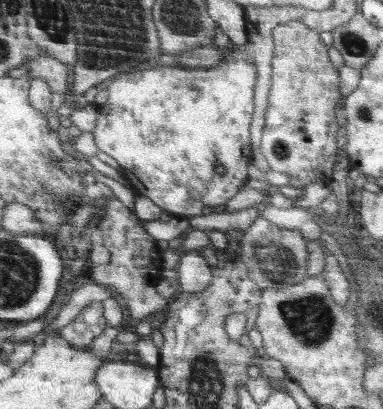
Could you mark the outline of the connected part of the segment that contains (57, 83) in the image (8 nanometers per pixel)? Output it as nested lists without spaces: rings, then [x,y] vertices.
[[[44,53],[36,58],[28,58],[24,64],[30,67],[28,82],[32,82],[34,77],[42,77],[51,87],[52,92],[62,96],[68,92],[68,88],[70,89],[71,68],[69,65]]]

